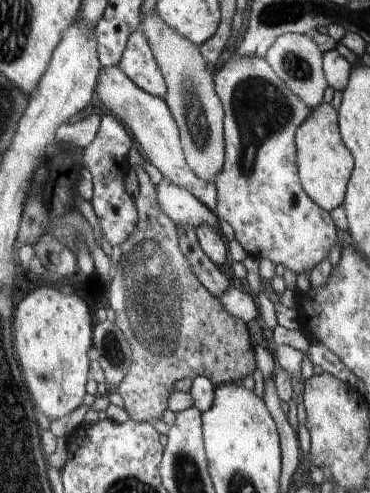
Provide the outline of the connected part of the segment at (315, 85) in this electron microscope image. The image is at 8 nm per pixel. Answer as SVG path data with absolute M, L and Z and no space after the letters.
M286 33L279 35L267 49L265 57L267 63L273 68L277 77L286 83L299 99L311 109L315 109L318 105L324 102L324 91L330 85L327 83L323 68L323 53L315 41L301 34Z

